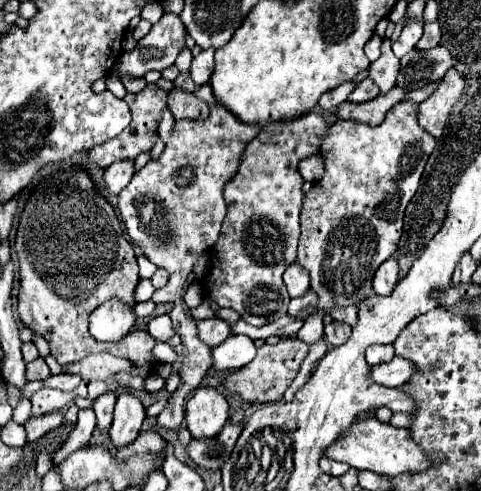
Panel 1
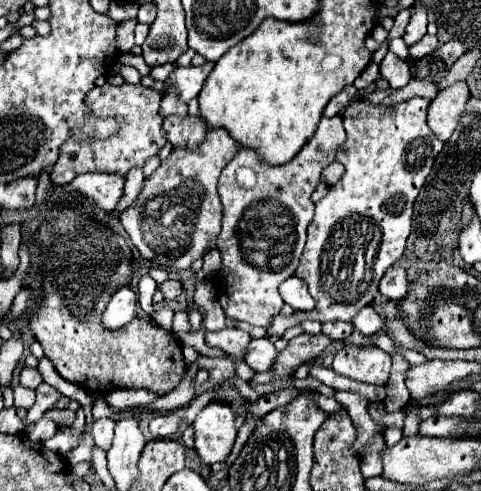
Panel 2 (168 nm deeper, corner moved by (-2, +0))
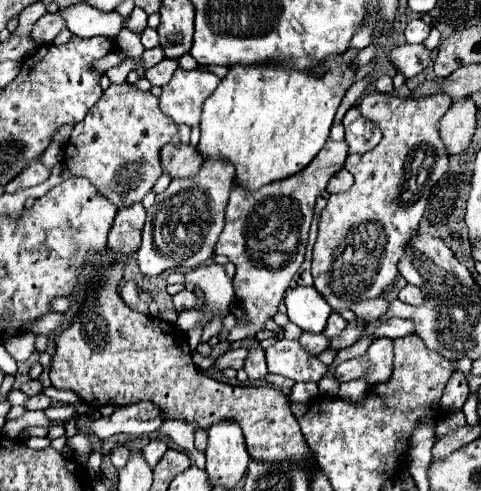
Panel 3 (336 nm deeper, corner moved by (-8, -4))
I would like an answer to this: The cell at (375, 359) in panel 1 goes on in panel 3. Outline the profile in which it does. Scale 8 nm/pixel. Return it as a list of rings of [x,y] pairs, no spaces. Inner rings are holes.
[[[376,338],[364,358],[352,358],[342,362],[334,376],[338,382],[348,382],[356,378],[366,378],[368,386],[376,386],[380,382],[388,382],[392,376],[392,362],[394,362],[394,346],[388,338]]]

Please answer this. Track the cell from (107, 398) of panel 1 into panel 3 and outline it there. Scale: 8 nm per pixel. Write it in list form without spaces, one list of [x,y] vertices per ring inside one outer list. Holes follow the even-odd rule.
[[[116,444],[116,446],[110,450],[110,460],[112,460],[112,464],[114,464],[116,468],[122,468],[122,466],[126,464],[126,460],[128,460],[128,454],[130,454],[130,450],[128,450],[126,446]]]

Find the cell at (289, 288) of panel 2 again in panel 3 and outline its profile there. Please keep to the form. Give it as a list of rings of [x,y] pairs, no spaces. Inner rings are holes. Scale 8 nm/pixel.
[[[296,286],[286,290],[284,304],[288,308],[288,318],[306,332],[322,332],[330,316],[330,306],[316,292],[314,286]]]

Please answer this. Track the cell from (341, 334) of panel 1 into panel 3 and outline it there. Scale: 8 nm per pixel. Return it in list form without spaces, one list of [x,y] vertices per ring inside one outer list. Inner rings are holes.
[[[330,314],[328,324],[326,324],[326,328],[324,328],[324,336],[326,336],[326,338],[338,336],[338,334],[346,328],[346,324],[348,324],[348,322],[346,322],[340,314]]]

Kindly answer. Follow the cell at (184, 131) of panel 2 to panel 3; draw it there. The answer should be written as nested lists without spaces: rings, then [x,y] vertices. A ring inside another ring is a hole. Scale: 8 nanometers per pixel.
[[[168,144],[162,148],[160,158],[164,172],[168,172],[172,178],[190,178],[200,170],[204,162],[204,156],[198,154],[198,148],[190,144]]]

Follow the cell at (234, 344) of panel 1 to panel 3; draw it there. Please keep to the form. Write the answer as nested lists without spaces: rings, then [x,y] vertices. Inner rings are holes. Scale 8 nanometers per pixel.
[[[276,340],[266,350],[266,360],[268,360],[268,372],[280,374],[284,378],[290,378],[294,382],[318,382],[327,366],[318,362],[316,356],[308,354],[298,340]],[[318,364],[318,368],[316,368]]]

